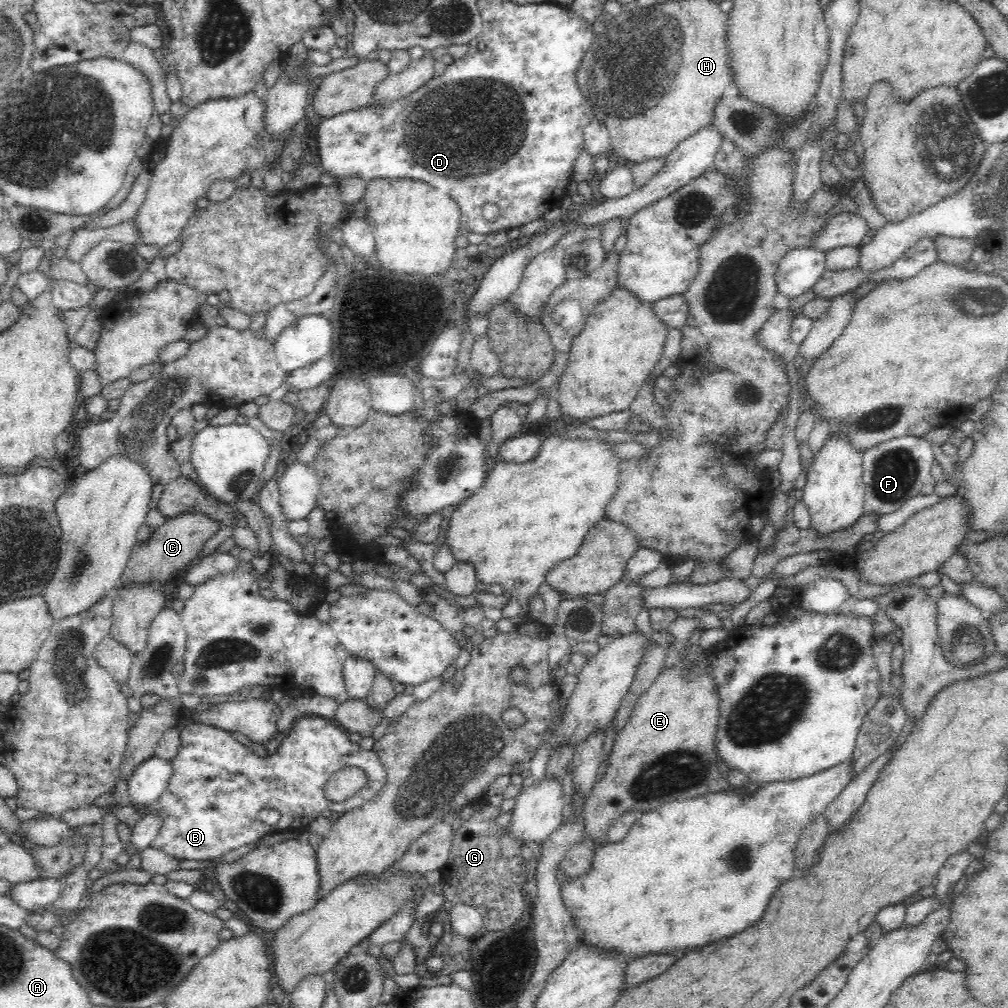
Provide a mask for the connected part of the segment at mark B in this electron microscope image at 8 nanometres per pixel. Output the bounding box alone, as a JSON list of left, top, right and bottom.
[136,716,387,861]

